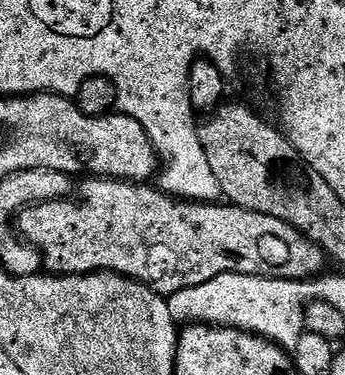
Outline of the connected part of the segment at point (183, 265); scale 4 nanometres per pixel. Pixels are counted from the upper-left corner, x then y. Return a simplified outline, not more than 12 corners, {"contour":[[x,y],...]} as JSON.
{"contour":[[88,176],[25,206],[49,274],[171,296],[223,274],[312,280],[286,220]]}

